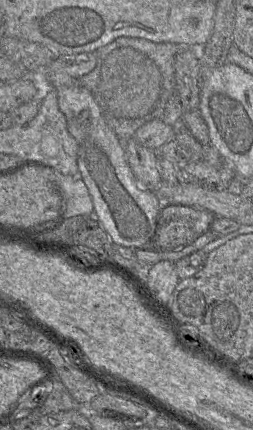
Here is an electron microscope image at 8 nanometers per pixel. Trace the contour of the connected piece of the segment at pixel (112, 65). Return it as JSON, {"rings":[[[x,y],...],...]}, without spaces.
{"rings":[[[120,37],[95,52],[95,68],[77,83],[91,92],[116,136],[127,140],[149,120],[162,119],[165,104],[175,92],[175,57],[185,47],[189,46]]]}

